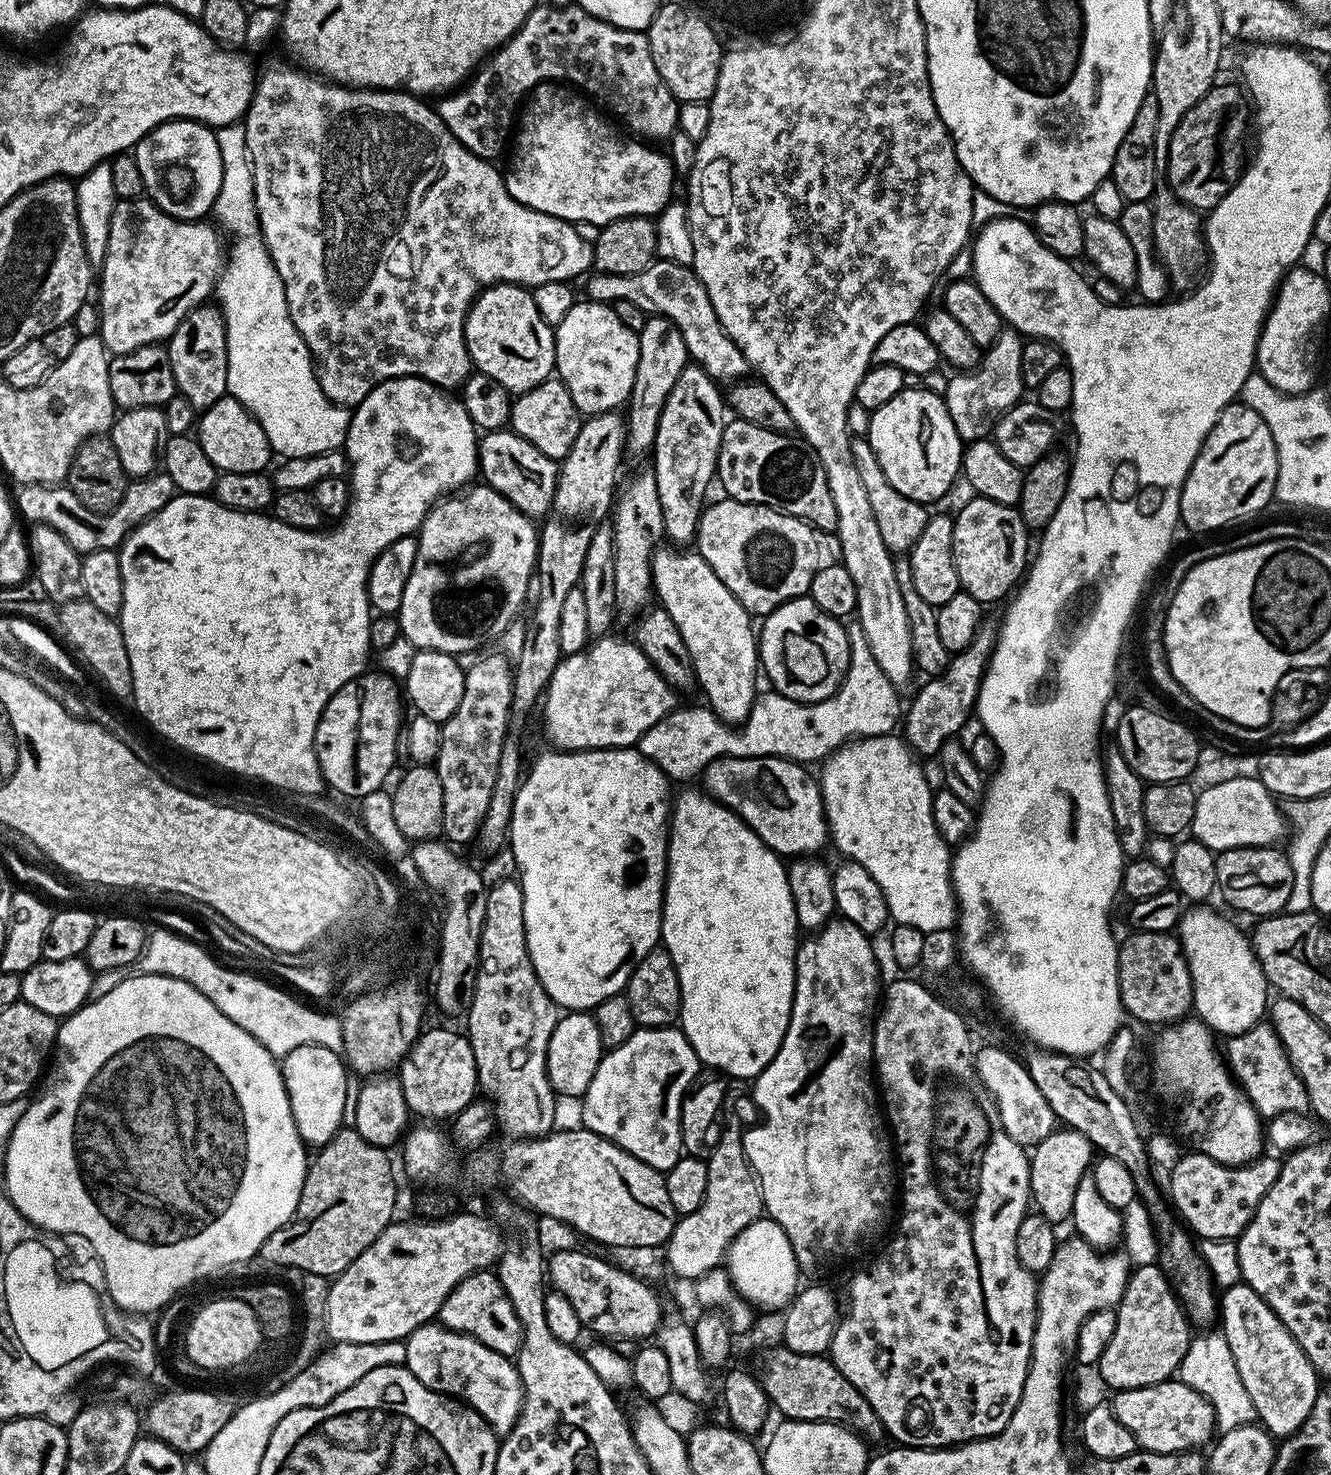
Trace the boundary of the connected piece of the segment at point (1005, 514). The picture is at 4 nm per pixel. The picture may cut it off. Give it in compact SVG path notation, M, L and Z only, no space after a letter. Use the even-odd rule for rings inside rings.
M972 498L954 516L954 566L958 570L961 589L970 593L981 606L988 606L1004 595L1007 597L1025 575L1030 560L1028 536L1029 529L1024 527L1024 520L1015 507Z

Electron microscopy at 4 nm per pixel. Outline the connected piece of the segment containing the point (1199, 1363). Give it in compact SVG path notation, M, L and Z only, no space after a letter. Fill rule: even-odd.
M1223 1331L1205 1332L1208 1332L1205 1336L1193 1335L1180 1363L1178 1378L1208 1399L1216 1415L1216 1427L1221 1433L1225 1433L1243 1424L1253 1423L1256 1420L1256 1411L1254 1402L1250 1402L1250 1394L1246 1394L1246 1386L1242 1386L1242 1378L1238 1374L1241 1365L1234 1358L1234 1354L1230 1354L1230 1346Z

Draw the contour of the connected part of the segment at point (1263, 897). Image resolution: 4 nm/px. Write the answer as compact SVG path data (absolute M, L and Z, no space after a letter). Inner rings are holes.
M1279 847L1226 849L1215 859L1218 896L1230 907L1255 918L1275 916L1287 909L1290 890L1294 890L1294 870Z

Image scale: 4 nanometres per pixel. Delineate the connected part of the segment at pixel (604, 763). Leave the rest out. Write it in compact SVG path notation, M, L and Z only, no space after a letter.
M635 747L630 748L605 748L603 750L589 750L586 752L566 752L563 750L547 750L532 764L532 769L527 769L526 775L520 781L520 789L514 798L514 810L512 811L512 830L510 833L510 847L514 850L514 858L518 869L518 879L520 888L524 891L524 929L526 930L526 946L530 954L530 962L538 974L538 982L550 994L550 998L564 1010L595 1010L606 998L621 995L628 987L628 980L632 976L632 971L650 954L652 949L661 943L660 938L660 913L664 907L664 882L668 874L668 834L670 831L670 792L668 787L670 781L664 775L664 771L655 762L648 760Z

